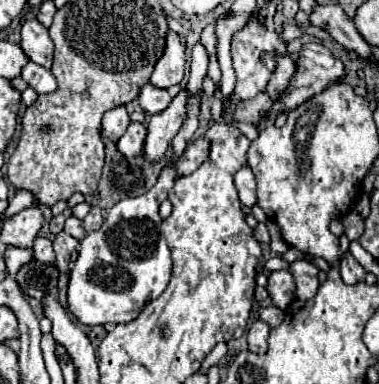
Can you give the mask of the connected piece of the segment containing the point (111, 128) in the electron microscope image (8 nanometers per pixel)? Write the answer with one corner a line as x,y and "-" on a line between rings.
117,106
109,112
105,112
105,116
103,116
103,134
111,142
117,142
125,134
127,126
129,126
129,114
127,114
125,106

